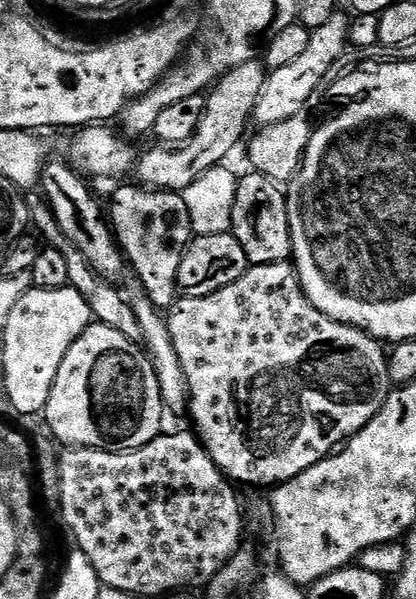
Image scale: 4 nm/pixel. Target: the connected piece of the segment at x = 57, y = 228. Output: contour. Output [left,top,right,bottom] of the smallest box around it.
[27,194,142,343]

